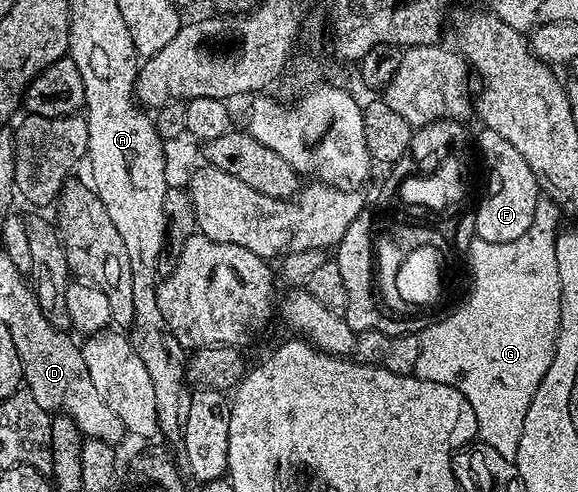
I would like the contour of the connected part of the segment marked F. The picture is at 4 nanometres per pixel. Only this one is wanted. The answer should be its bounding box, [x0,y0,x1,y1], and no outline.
[473,128,541,243]

